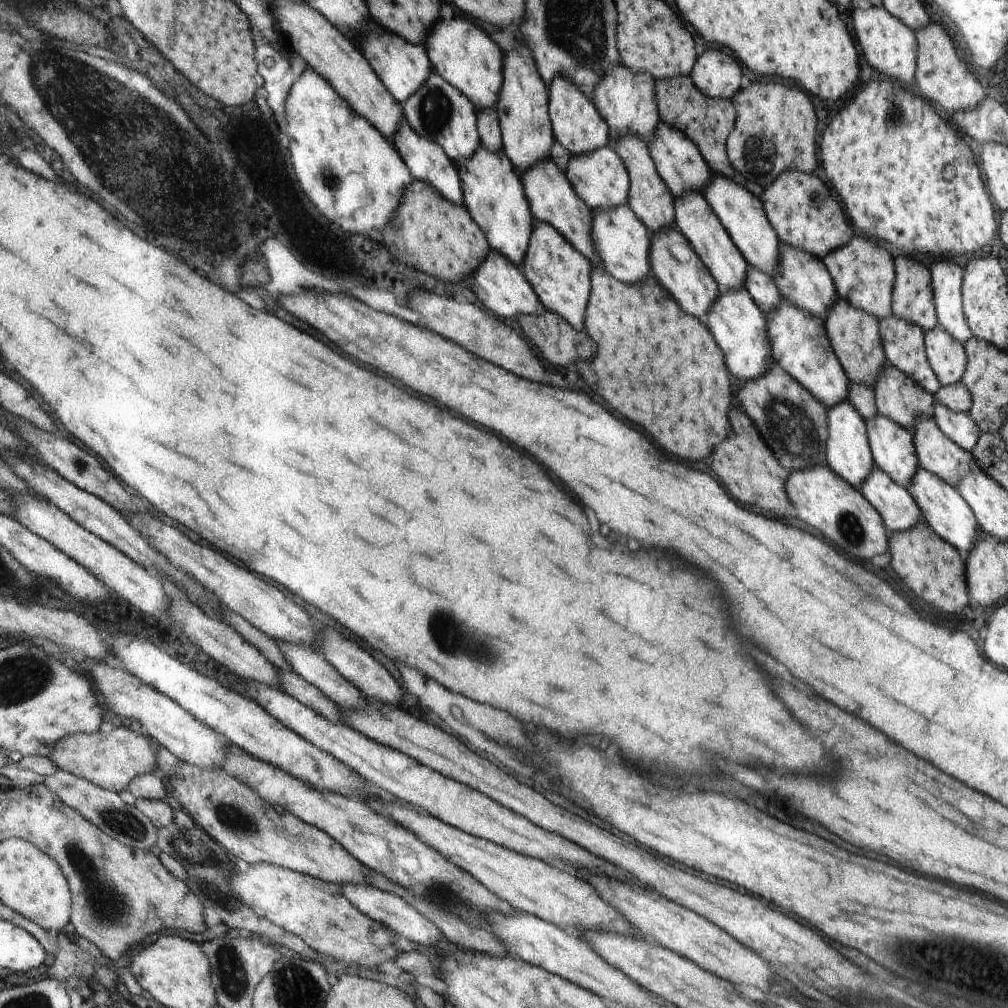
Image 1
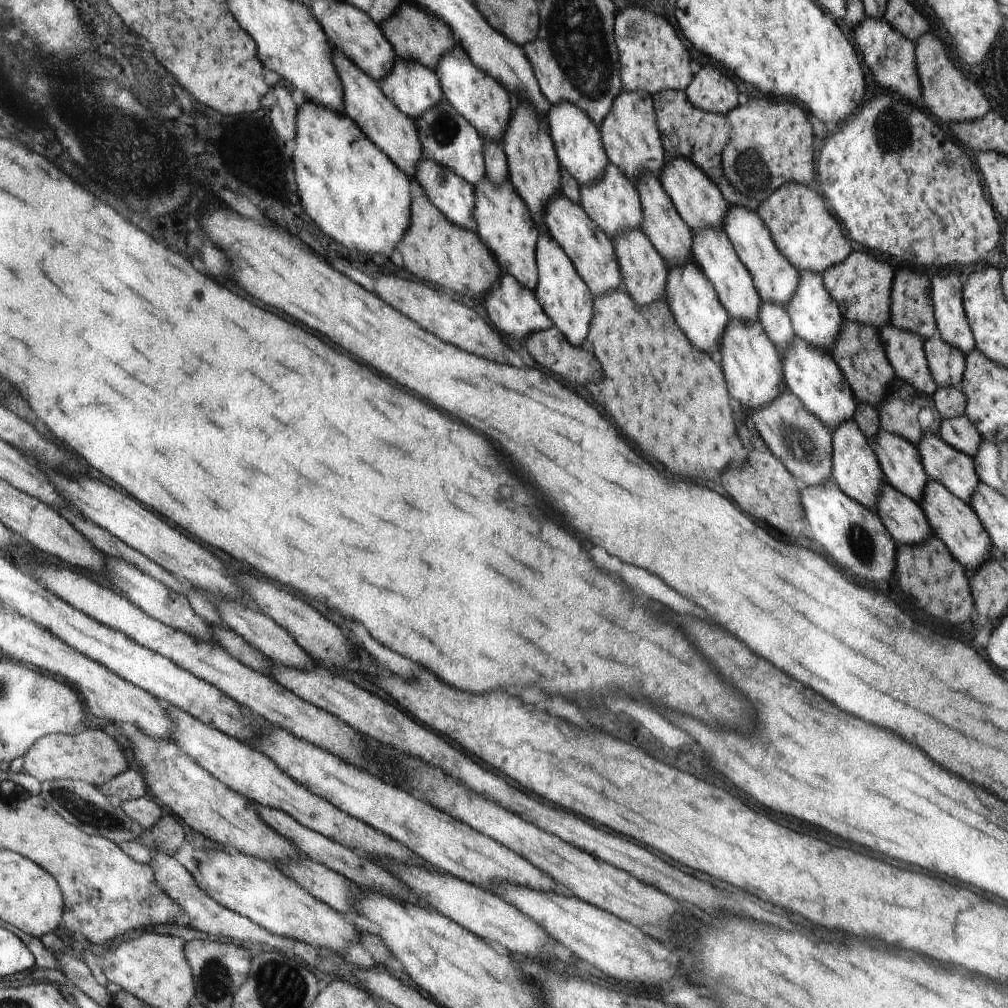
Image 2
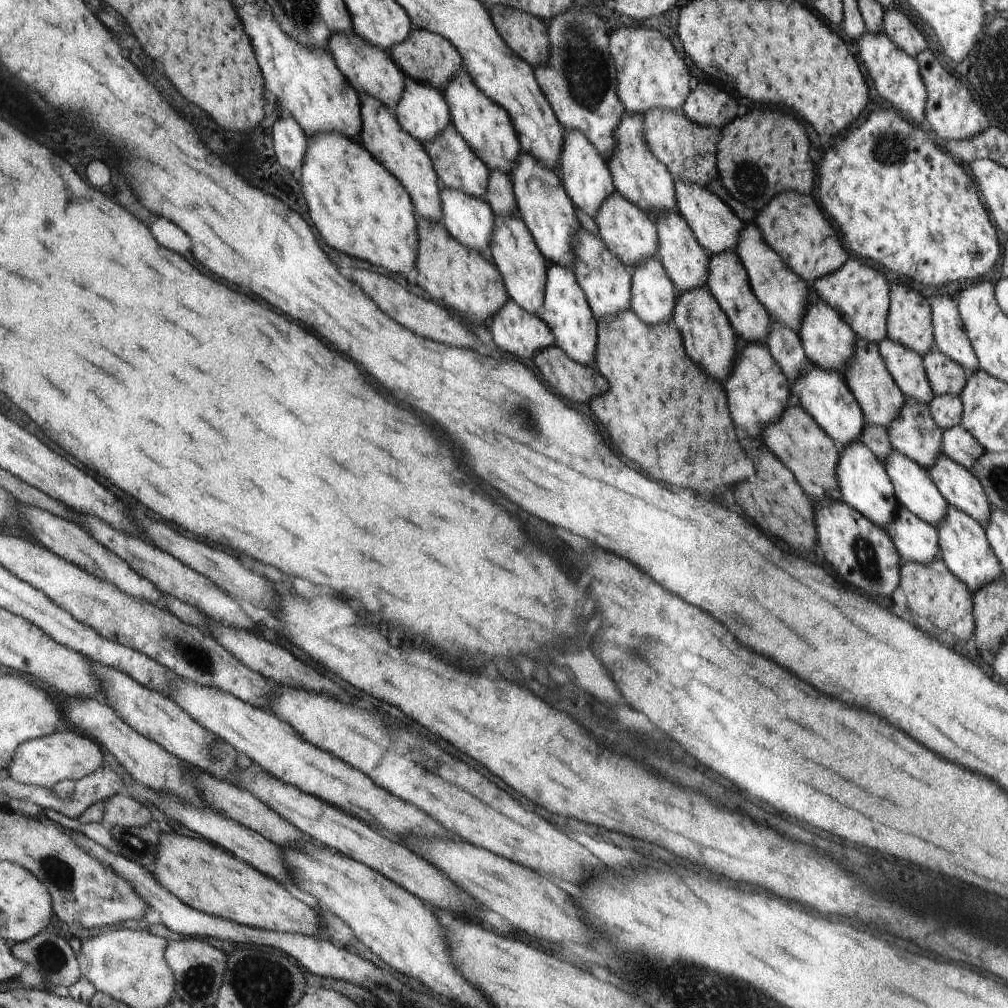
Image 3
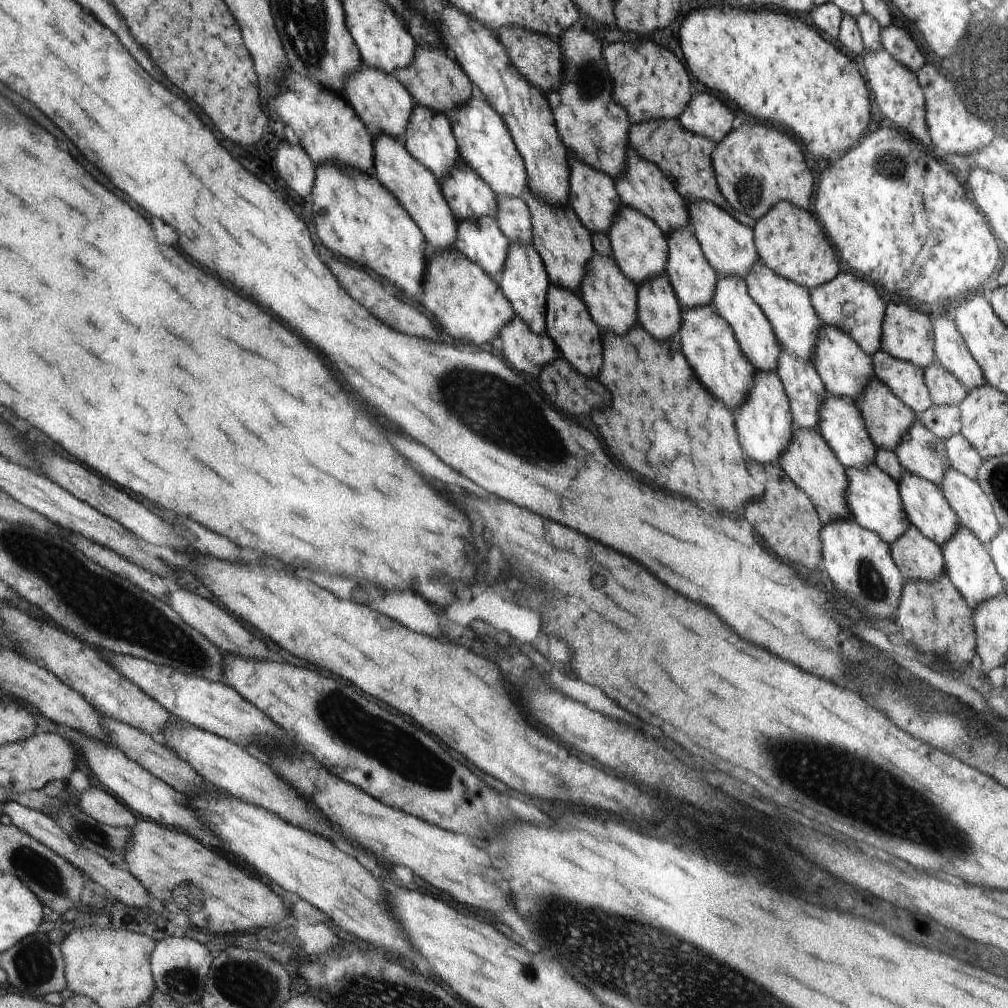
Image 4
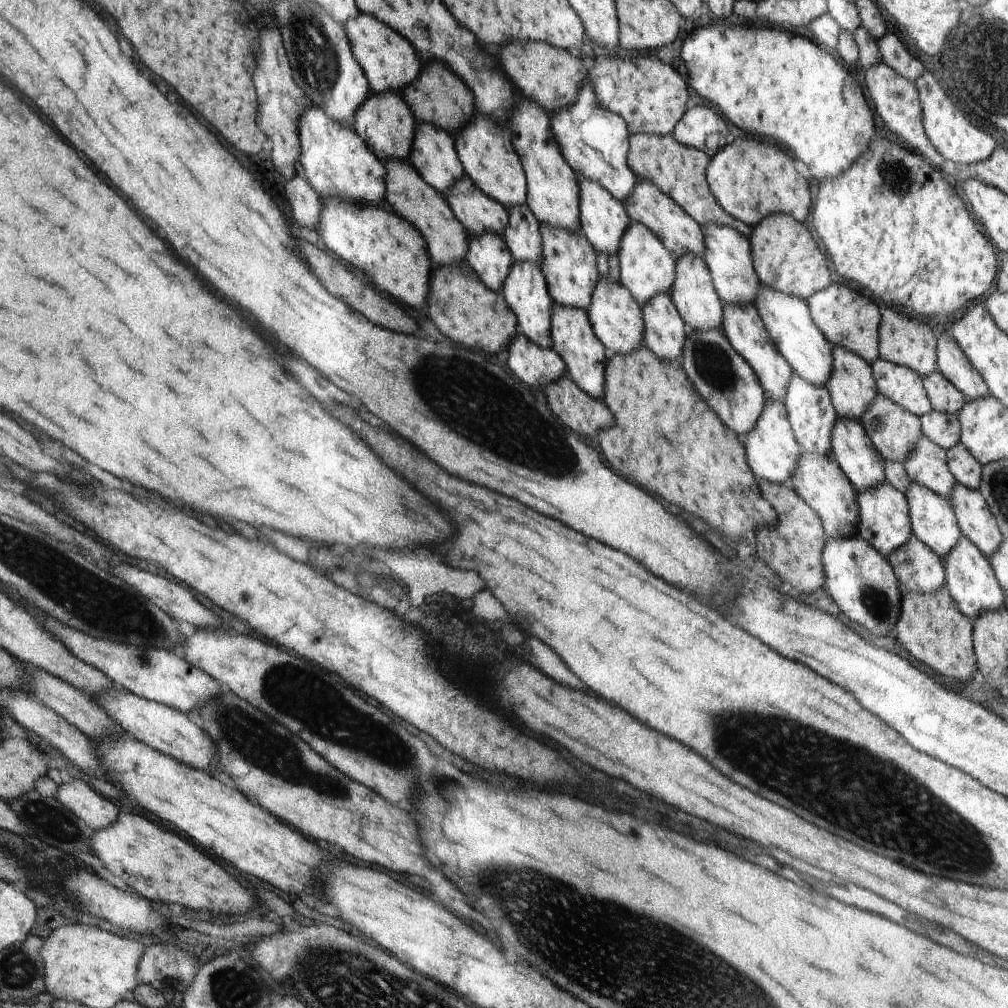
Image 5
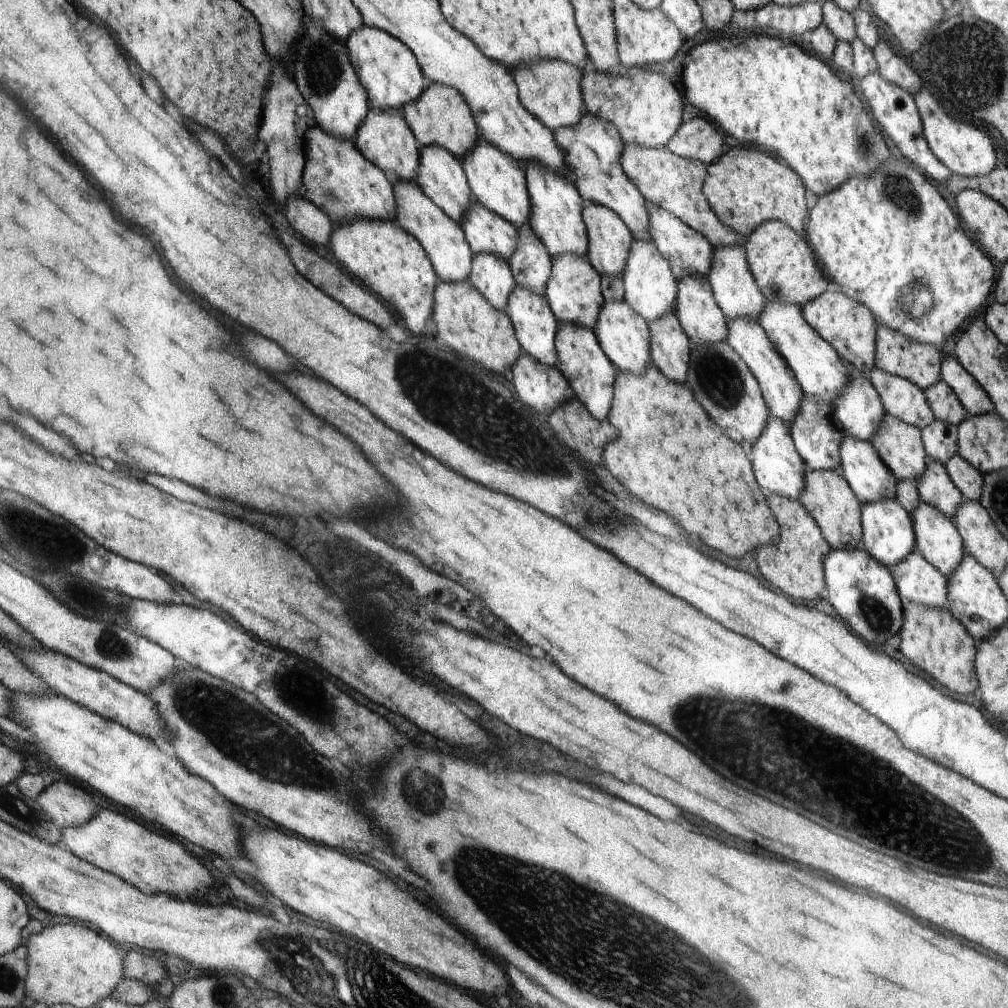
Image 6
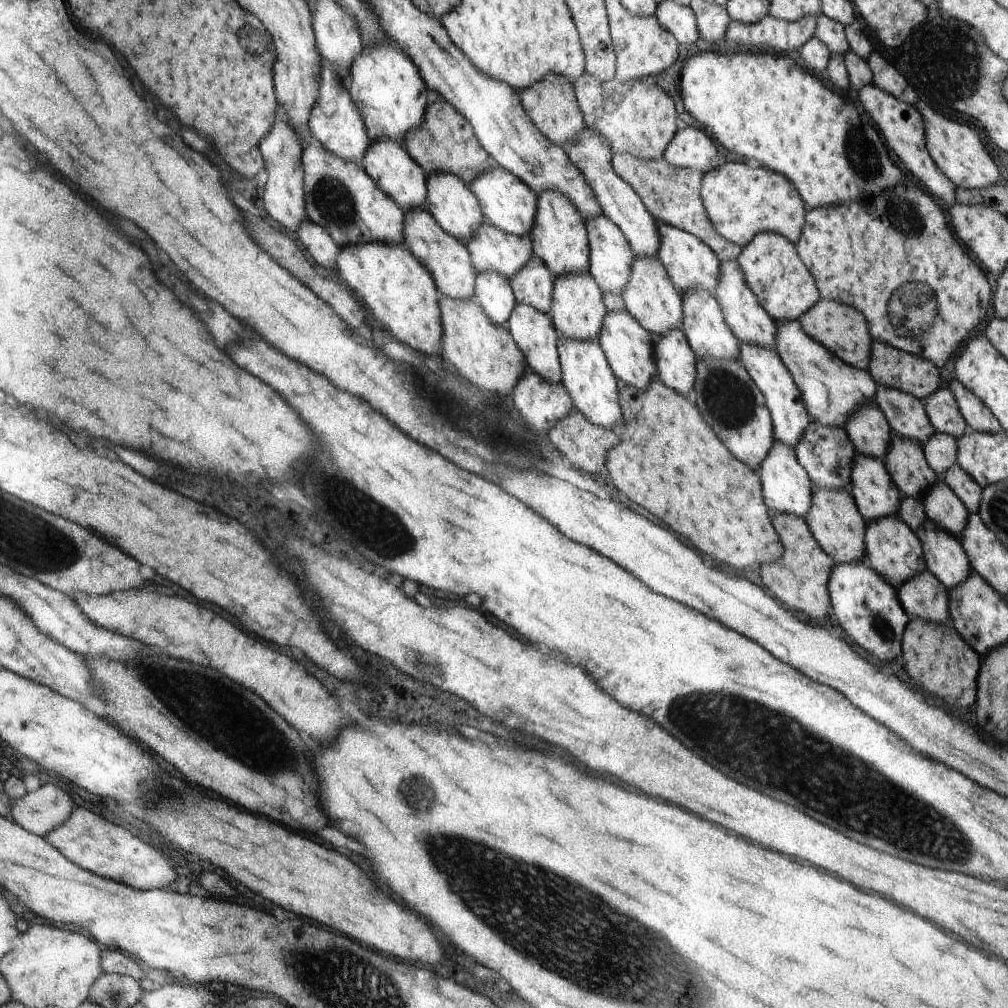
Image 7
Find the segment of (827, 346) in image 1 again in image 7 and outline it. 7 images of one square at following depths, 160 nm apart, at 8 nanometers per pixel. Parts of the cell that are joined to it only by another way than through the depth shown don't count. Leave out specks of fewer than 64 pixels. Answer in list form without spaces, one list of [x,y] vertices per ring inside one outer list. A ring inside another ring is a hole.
[[[858,452],[848,491],[866,523],[898,515],[902,492],[887,473],[883,460]]]

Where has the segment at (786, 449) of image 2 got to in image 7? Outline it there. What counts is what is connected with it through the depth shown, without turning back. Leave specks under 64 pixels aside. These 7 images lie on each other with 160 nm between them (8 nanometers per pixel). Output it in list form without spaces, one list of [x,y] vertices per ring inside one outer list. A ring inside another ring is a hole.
[[[818,487],[814,491],[813,504],[805,518],[818,544],[828,554],[834,555],[839,563],[865,561],[865,532],[868,523],[860,514],[848,489]]]

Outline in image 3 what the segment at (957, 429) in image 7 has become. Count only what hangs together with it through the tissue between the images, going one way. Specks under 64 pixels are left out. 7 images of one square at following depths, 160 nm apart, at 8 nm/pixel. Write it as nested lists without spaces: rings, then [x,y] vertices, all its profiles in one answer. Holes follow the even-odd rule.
[[[938,348],[930,349],[923,357],[928,382],[935,395],[958,395],[966,384],[968,372],[951,358],[945,357]]]

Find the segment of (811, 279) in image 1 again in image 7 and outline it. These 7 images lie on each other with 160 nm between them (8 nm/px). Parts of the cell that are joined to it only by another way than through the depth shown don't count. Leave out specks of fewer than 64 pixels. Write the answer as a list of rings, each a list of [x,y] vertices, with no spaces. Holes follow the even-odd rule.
[[[875,403],[862,405],[843,426],[857,452],[883,460],[893,438],[891,426]]]

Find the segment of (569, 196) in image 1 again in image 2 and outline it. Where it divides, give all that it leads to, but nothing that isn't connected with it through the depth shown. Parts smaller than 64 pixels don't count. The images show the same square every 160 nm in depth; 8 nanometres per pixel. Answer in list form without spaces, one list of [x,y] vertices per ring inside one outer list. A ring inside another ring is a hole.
[[[562,190],[556,193],[545,206],[545,226],[547,232],[558,241],[586,284],[594,294],[601,295],[614,290],[620,284],[621,269],[618,266],[614,242],[601,227],[586,214],[584,208],[570,200]]]

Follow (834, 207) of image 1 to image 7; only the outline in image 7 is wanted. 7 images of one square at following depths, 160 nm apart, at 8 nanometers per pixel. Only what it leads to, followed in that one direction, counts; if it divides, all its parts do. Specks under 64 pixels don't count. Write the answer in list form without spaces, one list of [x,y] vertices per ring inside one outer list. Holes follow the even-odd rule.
[[[775,232],[758,233],[744,247],[737,261],[746,274],[750,288],[776,323],[799,319],[822,299],[816,279],[798,254],[797,246],[784,235]]]

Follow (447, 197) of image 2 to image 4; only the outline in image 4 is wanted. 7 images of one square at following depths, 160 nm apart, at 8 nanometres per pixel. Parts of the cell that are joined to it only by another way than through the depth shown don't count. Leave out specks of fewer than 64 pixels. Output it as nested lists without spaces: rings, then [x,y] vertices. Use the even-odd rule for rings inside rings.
[[[486,215],[458,219],[457,240],[453,246],[478,263],[500,284],[500,274],[505,266],[509,246],[496,218]]]

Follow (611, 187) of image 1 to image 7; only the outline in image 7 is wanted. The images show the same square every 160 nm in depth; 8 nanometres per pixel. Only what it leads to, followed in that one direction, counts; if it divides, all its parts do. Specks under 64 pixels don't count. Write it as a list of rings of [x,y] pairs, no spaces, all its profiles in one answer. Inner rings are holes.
[[[637,255],[632,264],[632,276],[629,278],[628,288],[621,294],[625,309],[646,330],[654,336],[667,333],[670,329],[681,328],[684,316],[684,297],[675,286],[666,266],[657,255]]]

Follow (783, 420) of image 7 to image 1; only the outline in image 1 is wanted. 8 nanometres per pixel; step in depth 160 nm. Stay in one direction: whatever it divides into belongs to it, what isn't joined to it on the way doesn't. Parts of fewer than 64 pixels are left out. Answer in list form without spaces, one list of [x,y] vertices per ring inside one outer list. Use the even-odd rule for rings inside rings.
[[[688,191],[676,198],[673,203],[676,211],[675,227],[689,239],[691,246],[702,258],[708,272],[717,282],[720,294],[745,287],[749,264],[741,251],[738,250],[736,243],[730,238],[729,231],[725,229],[725,225],[717,217],[705,195],[698,191]]]

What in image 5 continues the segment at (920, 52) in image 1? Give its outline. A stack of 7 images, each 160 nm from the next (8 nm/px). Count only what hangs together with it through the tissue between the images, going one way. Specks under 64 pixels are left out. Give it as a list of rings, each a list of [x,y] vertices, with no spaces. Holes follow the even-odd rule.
[[[923,72],[914,83],[922,105],[923,127],[926,136],[946,161],[955,165],[969,165],[981,161],[993,153],[998,142],[988,134],[988,130],[984,130],[980,125],[978,126],[966,118],[964,112],[938,86],[938,82],[932,78],[930,72]]]

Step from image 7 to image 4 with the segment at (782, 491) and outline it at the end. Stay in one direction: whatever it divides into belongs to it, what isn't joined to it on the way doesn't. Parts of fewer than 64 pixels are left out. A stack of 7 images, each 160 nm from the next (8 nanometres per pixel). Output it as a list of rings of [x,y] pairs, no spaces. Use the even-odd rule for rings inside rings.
[[[757,371],[753,378],[753,388],[741,405],[737,406],[738,438],[742,438],[742,448],[750,456],[750,460],[761,463],[779,462],[792,441],[791,402],[784,384],[776,371]]]

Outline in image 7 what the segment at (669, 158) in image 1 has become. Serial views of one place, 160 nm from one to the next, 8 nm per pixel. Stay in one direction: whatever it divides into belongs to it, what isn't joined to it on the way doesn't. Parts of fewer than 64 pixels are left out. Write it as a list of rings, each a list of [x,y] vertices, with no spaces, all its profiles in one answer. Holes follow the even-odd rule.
[[[737,259],[721,263],[720,281],[718,281],[714,298],[720,303],[725,321],[740,342],[774,348],[773,344],[776,342],[777,336],[776,320],[768,314],[765,307],[759,302],[757,295],[754,294],[754,290],[750,288],[746,274]]]

